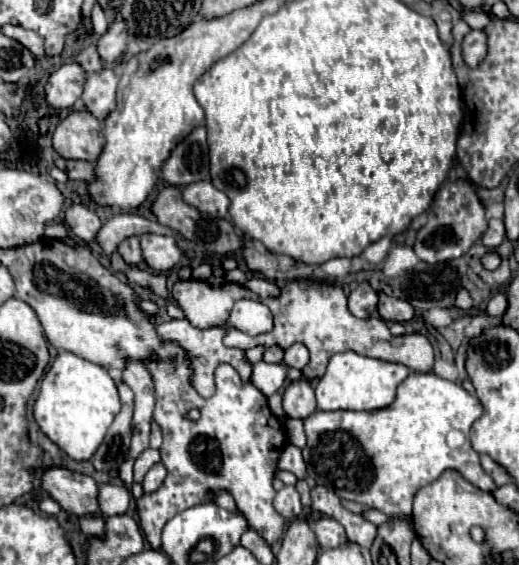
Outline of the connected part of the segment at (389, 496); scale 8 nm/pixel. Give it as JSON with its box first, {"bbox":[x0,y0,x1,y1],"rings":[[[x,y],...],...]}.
{"bbox":[303,372,497,516],"rings":[[[411,372],[397,388],[397,400],[381,410],[353,412],[317,410],[305,418],[307,446],[303,448],[303,460],[307,464],[307,476],[319,486],[333,490],[343,500],[359,502],[367,508],[381,510],[389,516],[409,516],[413,508],[413,496],[419,488],[435,482],[445,470],[457,470],[467,482],[479,486],[485,492],[493,492],[497,486],[479,466],[479,454],[473,452],[469,442],[469,430],[475,420],[483,416],[483,404],[477,396],[469,394],[457,382],[439,378],[433,372]]]}

